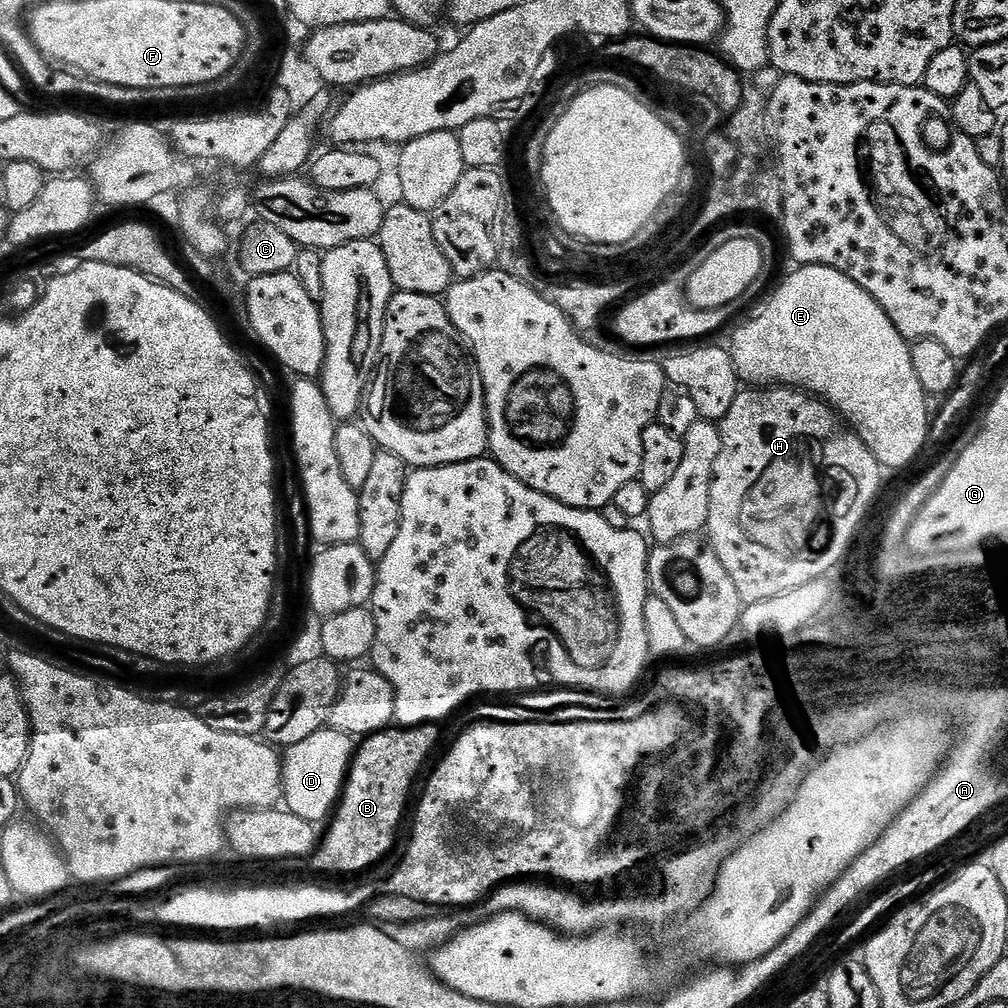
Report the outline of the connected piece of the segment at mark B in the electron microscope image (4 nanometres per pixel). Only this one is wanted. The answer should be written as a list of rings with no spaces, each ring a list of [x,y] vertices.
[[[415,724],[412,728],[389,726],[383,732],[374,732],[359,741],[348,766],[344,791],[340,793],[339,801],[327,825],[328,833],[319,837],[316,850],[310,857],[314,871],[364,872],[367,868],[374,867],[391,850],[392,843],[396,840],[396,831],[400,828],[400,819],[404,816],[404,807],[408,804],[408,795],[412,792],[412,783],[440,740],[438,729],[436,724]]]

